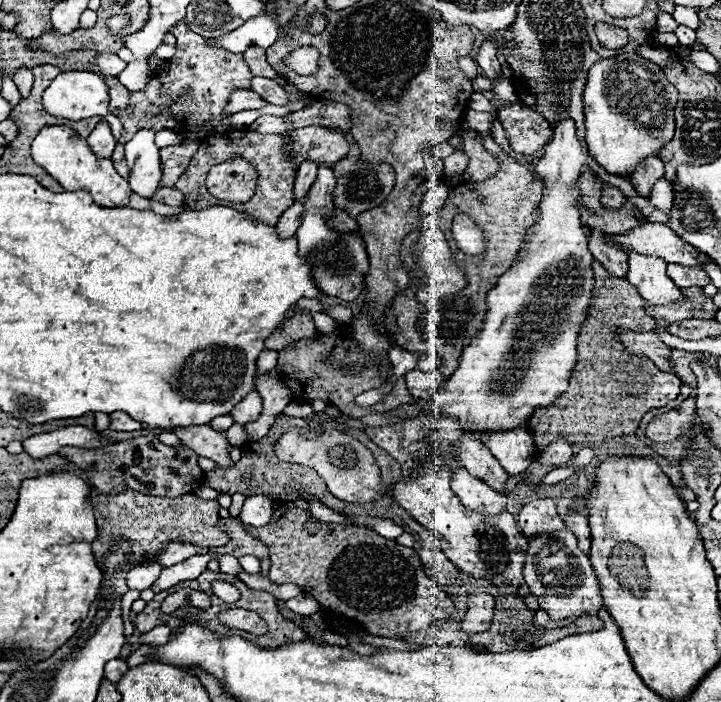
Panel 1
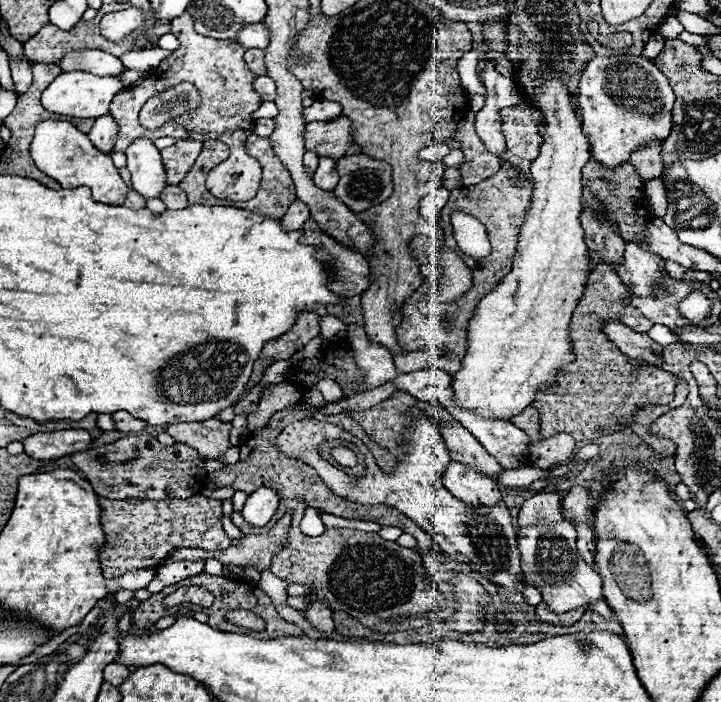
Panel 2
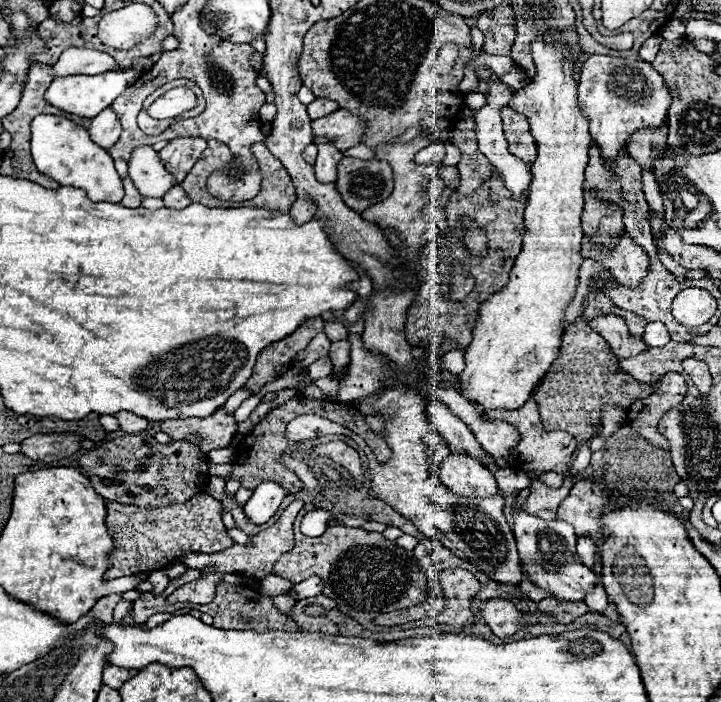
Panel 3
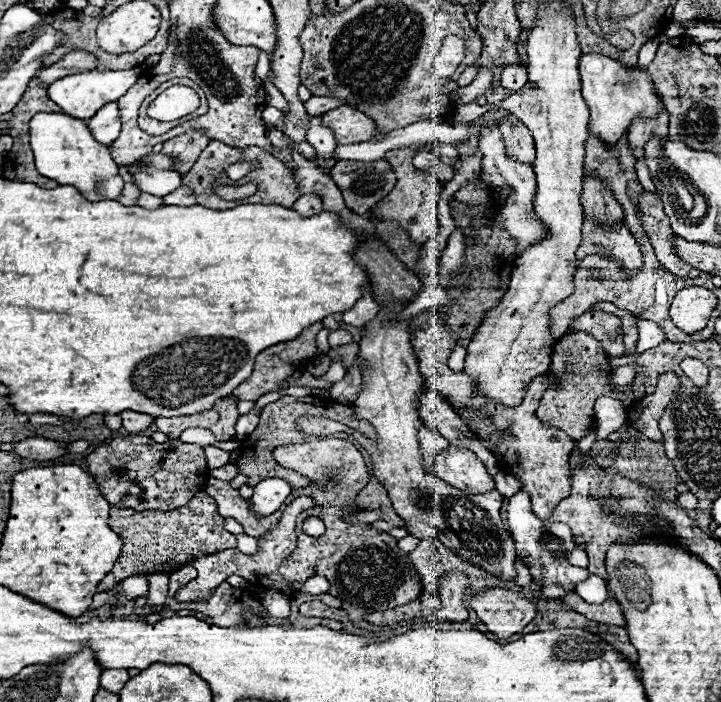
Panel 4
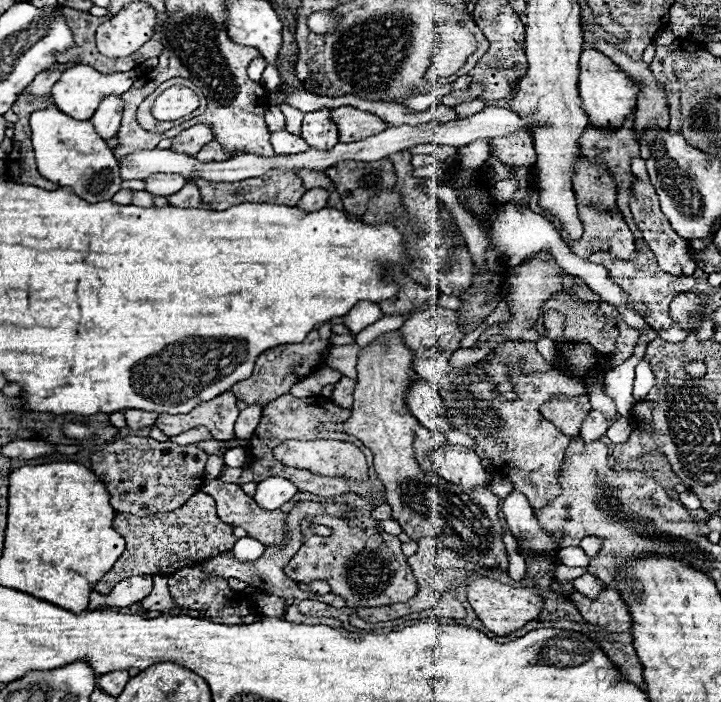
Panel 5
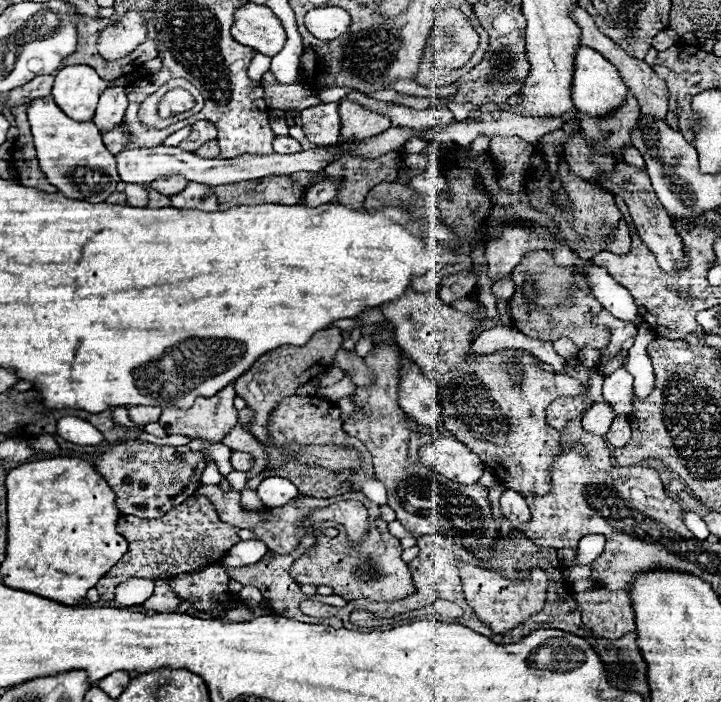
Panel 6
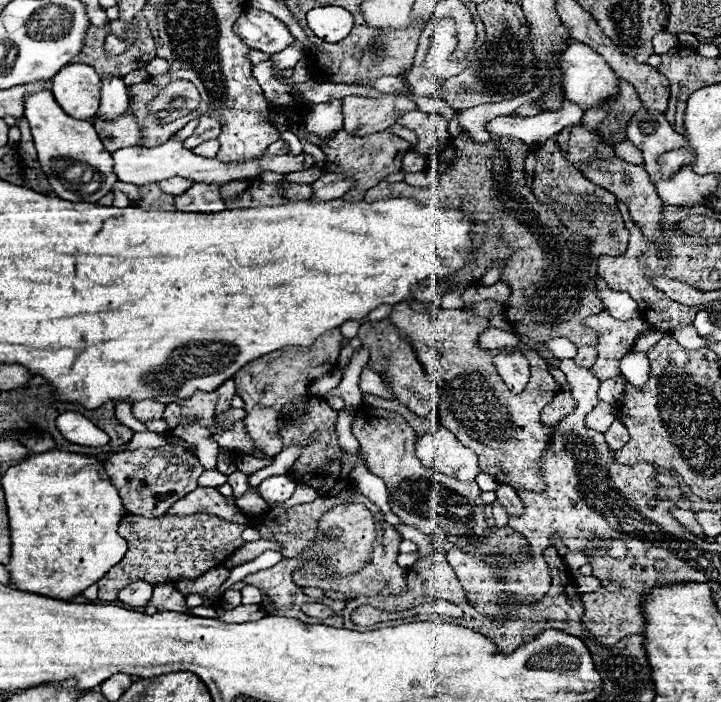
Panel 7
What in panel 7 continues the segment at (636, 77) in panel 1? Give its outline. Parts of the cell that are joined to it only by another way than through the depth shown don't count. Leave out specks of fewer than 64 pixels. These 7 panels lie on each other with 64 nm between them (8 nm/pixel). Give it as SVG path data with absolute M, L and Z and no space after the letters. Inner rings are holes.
M572 42L566 48L566 52L562 54L562 88L564 88L564 96L570 102L582 104L586 110L596 108L596 106L604 104L608 98L618 96L618 84L620 84L620 80L618 80L616 72L590 46Z

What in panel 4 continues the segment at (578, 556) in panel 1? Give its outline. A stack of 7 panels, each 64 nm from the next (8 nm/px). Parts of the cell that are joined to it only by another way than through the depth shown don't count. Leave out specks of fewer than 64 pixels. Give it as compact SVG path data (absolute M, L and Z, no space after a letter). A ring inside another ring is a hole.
M518 492L508 500L508 526L510 526L510 534L516 542L516 552L522 558L522 562L530 568L530 574L536 582L540 582L542 586L548 584L558 584L562 586L566 592L576 592L576 584L584 582L590 572L588 568L580 568L580 566L572 566L568 562L568 552L576 548L570 526L566 524L548 524L540 518L536 518L532 514L530 508L530 496L526 492Z

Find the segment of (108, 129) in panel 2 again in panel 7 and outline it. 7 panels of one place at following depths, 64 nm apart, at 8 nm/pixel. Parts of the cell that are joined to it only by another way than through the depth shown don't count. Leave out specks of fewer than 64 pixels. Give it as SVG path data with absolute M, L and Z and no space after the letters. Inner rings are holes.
M102 78L102 98L96 118L118 120L118 116L128 108L128 86L122 78Z

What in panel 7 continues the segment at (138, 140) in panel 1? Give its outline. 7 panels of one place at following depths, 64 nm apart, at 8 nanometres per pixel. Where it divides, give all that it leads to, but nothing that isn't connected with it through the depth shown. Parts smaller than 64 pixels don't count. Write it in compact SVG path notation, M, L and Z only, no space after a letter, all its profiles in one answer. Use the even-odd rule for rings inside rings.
M174 176L170 180L162 180L158 182L158 186L162 188L162 192L166 194L172 194L172 196L178 196L182 192L186 192L186 188L190 188L194 182L188 180L188 178L182 178L182 176Z

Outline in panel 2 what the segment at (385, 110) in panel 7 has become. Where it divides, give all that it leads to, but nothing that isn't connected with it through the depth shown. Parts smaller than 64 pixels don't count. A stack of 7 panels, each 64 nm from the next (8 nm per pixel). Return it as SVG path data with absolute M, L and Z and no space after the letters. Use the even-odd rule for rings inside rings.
M340 116L332 122L308 122L304 128L306 150L314 150L318 156L342 158L352 146L350 120Z

